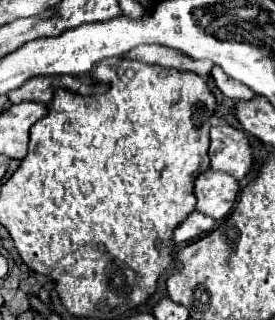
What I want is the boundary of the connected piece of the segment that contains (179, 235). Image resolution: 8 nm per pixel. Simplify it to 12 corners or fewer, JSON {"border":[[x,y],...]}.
{"border":[[194,211],[174,231],[176,243],[212,231],[216,221]]}

